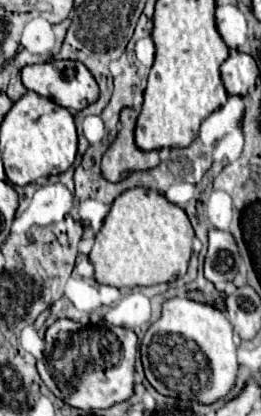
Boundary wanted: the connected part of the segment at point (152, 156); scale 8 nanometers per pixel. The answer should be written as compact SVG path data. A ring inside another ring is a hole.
M123 108L121 130L115 142L103 154L103 162L101 162L101 172L109 182L119 182L121 178L127 178L131 172L149 170L161 162L157 150L143 152L137 148L133 138L135 122L137 122L137 112L133 108Z

